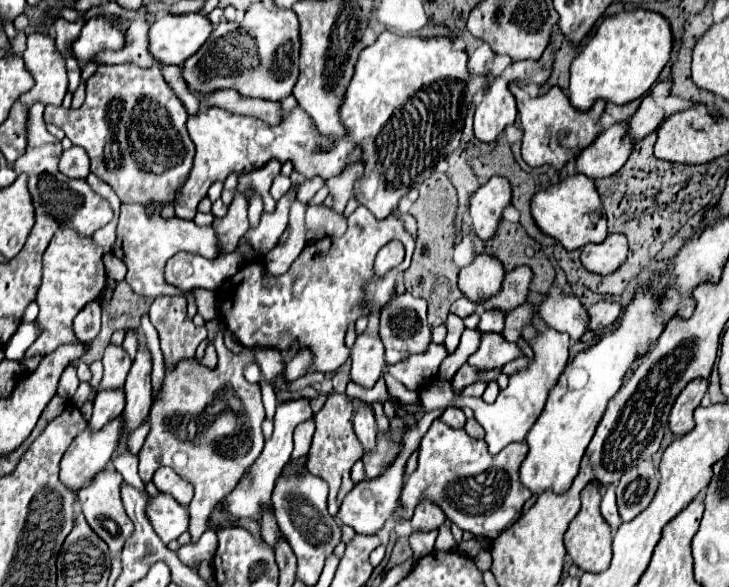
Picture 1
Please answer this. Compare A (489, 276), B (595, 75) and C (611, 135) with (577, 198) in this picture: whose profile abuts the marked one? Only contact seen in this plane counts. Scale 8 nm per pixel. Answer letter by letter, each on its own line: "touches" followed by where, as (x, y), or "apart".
A: apart
B: apart
C: touches (585, 175)

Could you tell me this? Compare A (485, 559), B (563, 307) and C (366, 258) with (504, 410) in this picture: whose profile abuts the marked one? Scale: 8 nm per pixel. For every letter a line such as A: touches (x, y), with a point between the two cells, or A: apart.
A: apart
B: touches (561, 332)
C: apart

